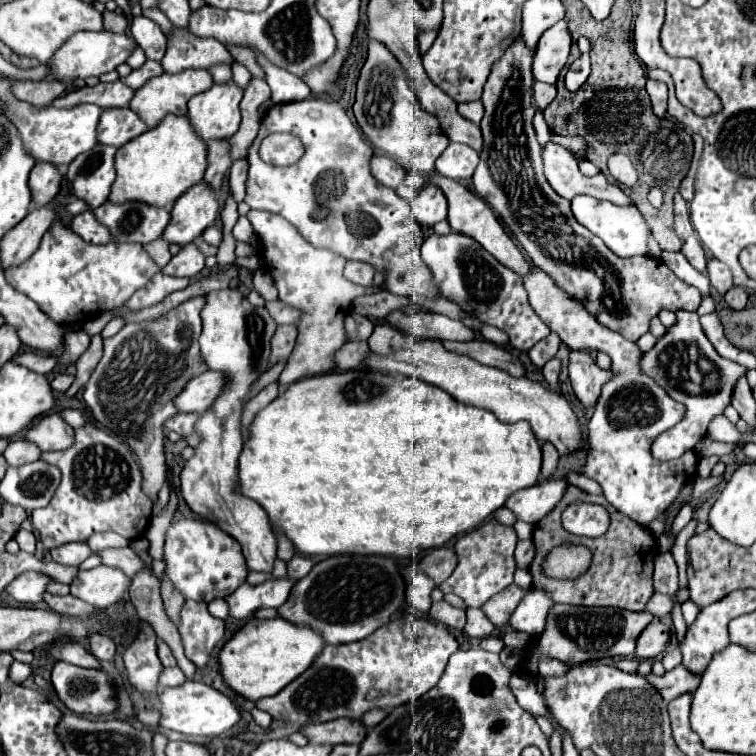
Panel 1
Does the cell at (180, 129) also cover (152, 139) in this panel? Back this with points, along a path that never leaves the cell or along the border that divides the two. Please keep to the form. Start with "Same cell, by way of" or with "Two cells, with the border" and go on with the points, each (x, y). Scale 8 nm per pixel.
Same cell, by way of (166, 137)

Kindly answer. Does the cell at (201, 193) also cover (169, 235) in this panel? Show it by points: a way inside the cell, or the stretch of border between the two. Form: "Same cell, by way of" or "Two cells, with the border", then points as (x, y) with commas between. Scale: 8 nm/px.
Same cell, by way of (192, 220), (185, 235)

